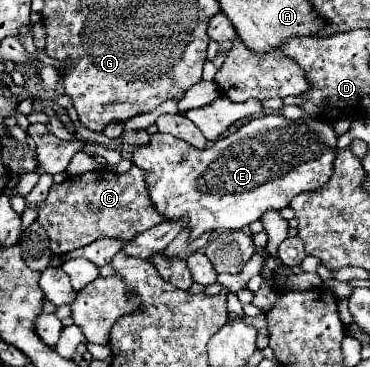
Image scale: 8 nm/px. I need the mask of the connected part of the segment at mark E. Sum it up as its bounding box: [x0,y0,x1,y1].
[133,113,337,239]

